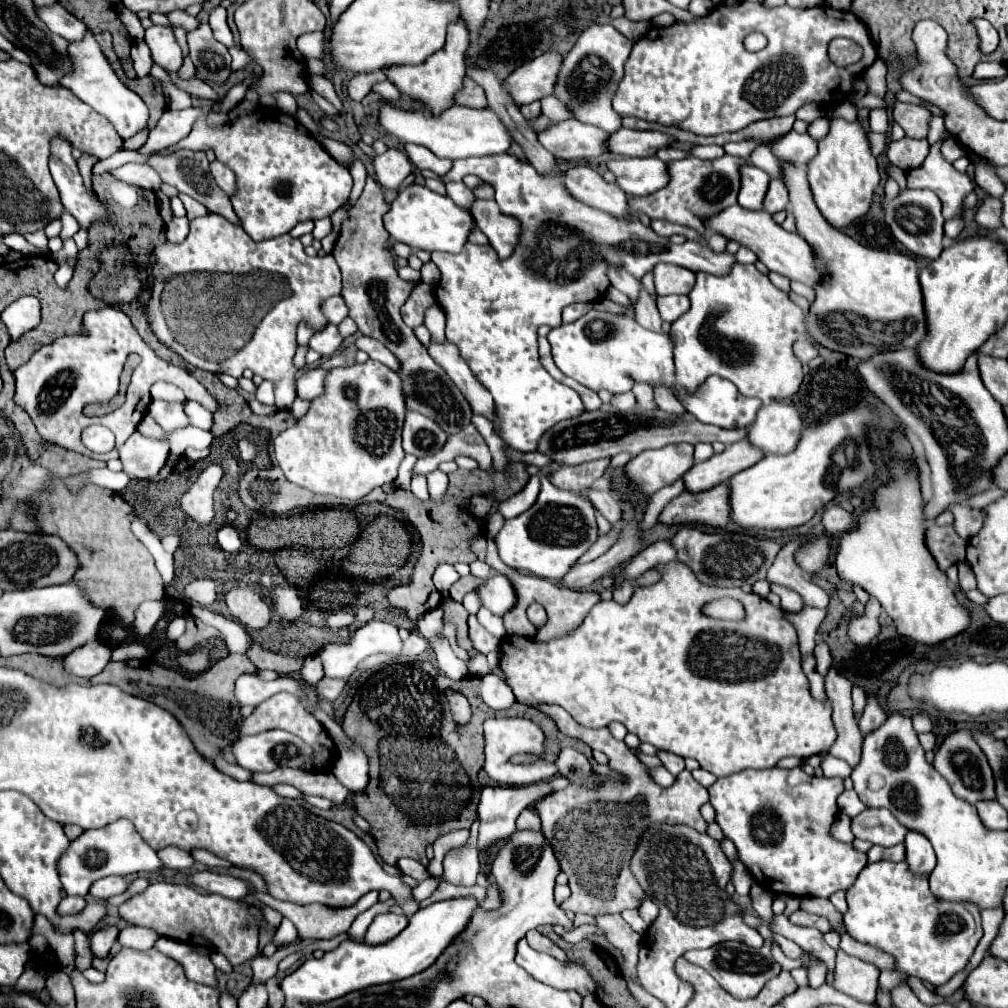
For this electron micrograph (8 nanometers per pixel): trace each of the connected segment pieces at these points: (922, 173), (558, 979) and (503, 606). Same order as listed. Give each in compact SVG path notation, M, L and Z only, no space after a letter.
M939 141L931 147L925 163L909 171L907 187L935 191L943 203L943 217L949 221L957 217L957 211L963 209L963 199L975 189L975 183L967 173L959 173L949 161L943 159Z
M521 939L517 943L515 963L521 965L537 981L553 985L557 989L573 989L573 991L581 993L583 997L595 991L595 983L583 967L579 967L577 963L571 963L567 967L567 965L559 963L555 957L531 949L525 939Z
M501 573L483 581L483 585L477 587L477 591L483 601L483 607L487 607L491 613L499 617L509 613L517 603L517 593L513 583Z

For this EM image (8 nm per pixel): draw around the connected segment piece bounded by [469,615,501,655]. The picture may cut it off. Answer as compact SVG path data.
M475 615L469 617L469 637L473 641L473 648L479 653L487 655L490 650L499 650L499 639L493 637L485 627L481 627L481 623L477 621Z

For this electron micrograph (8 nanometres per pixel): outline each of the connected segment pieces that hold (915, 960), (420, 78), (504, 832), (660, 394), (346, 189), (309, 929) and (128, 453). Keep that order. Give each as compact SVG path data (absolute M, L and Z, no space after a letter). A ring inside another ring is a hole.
M891 861L869 863L861 871L857 881L847 889L847 905L849 905L849 911L843 915L843 923L845 923L847 933L855 941L889 953L895 959L895 969L899 969L905 975L919 977L921 981L927 981L933 987L945 985L955 973L963 971L967 967L979 939L983 937L981 915L975 905L937 899L929 891L927 875L913 875L905 861L901 861L901 863L891 863Z
M463 21L457 25L449 25L447 29L447 41L445 47L427 57L421 65L405 65L405 67L387 67L387 79L393 81L395 87L413 101L421 103L423 109L435 117L439 117L445 109L455 105L455 95L461 91L463 79L465 79L465 51L469 47L469 33Z
M549 781L545 783L533 783L533 785L523 785L523 787L503 787L503 785L489 785L481 791L481 803L479 803L479 837L477 837L477 847L479 851L493 847L497 841L507 839L513 831L515 831L515 819L519 817L519 813L529 807L535 805L539 799L547 797L549 793L553 793Z
M657 387L657 389L655 389L655 401L657 401L657 405L659 405L663 411L667 411L667 413L671 413L671 415L683 415L683 413L685 413L683 405L671 395L671 391L669 391L667 387Z
M257 107L249 115L227 121L221 127L207 123L207 115L199 117L193 129L177 145L159 151L167 155L175 149L213 151L237 175L237 193L233 195L233 211L245 233L255 239L271 239L289 233L299 221L323 219L349 199L353 179L323 145L291 115L279 109Z
M253 889L251 894L263 904L273 907L275 911L279 911L283 917L287 917L287 919L297 927L301 939L309 939L309 937L313 937L313 939L333 939L333 937L345 933L345 931L351 927L353 919L355 919L359 913L367 911L371 905L375 905L375 903L379 901L379 891L371 891L371 893L363 895L363 897L361 897L355 905L351 905L351 907L331 909L331 907L325 907L325 905L319 905L319 903L311 903L311 905L293 905L293 903L287 903L287 901L273 899L271 895L259 892L256 889Z
M135 431L123 447L119 447L119 455L123 461L123 471L129 477L147 479L161 471L169 455L169 443L165 439L145 437Z

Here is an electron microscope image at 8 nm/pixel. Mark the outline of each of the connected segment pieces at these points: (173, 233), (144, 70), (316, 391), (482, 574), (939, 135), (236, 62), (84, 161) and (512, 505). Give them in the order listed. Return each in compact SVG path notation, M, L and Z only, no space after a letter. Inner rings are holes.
M174 217L166 225L166 239L171 243L181 243L189 233L189 220L187 217Z
M135 41L133 43L131 59L133 59L133 67L135 67L137 77L147 77L153 61L151 61L151 53L149 53L149 47L145 45L145 41Z
M321 367L301 373L297 377L297 397L309 399L309 401L319 397L325 389L325 377L327 377L327 369L321 369Z
M475 560L470 564L470 573L475 577L487 579L491 573L490 571L491 568L485 562Z
M931 115L931 119L929 119L929 133L927 133L929 143L933 145L939 139L943 139L943 133L947 133L947 129L943 125L943 117L941 115Z
M231 47L229 53L231 53L231 57L233 57L233 63L231 63L231 69L233 69L233 71L243 69L253 62L251 57L249 57L243 49L239 49L239 47Z
M82 153L81 157L77 160L79 172L83 177L84 185L91 189L92 187L92 168L97 162L97 158L91 153Z
M531 475L531 479L527 481L527 485L517 493L517 495L511 495L507 501L499 503L499 513L505 517L505 519L511 519L511 517L517 517L521 515L525 509L529 509L535 501L537 501L537 495L539 495L539 475Z

